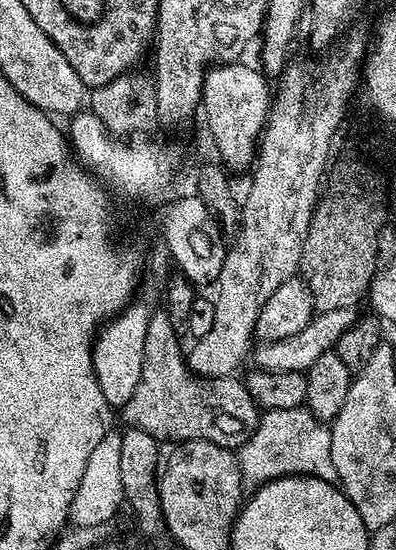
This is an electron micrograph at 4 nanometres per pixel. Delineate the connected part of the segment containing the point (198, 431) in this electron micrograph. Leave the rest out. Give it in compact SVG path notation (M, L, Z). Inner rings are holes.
M165 308L154 309L149 316L147 324L147 336L143 344L143 372L137 374L135 392L128 397L129 418L134 427L145 430L152 438L164 440L164 438L177 438L173 440L188 440L191 438L208 438L220 446L236 447L245 441L246 437L257 429L259 421L259 407L249 393L243 392L240 385L237 386L229 378L202 378L194 374L187 365L187 354L177 343L179 334L173 330L171 320ZM229 414L233 422L241 422L241 430L233 430L225 434L224 418Z

